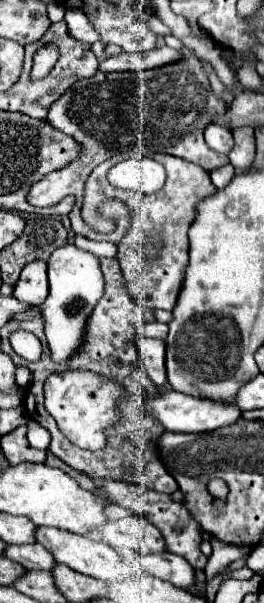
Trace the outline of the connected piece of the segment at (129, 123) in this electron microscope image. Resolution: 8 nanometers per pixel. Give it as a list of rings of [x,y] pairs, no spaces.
[[[189,48],[183,50],[181,62],[167,64],[157,70],[111,72],[111,74],[97,72],[91,78],[79,80],[51,106],[47,120],[53,128],[71,136],[81,146],[83,156],[79,156],[69,166],[53,171],[43,180],[35,182],[27,194],[27,202],[43,208],[59,204],[67,194],[73,194],[77,198],[69,214],[73,232],[87,236],[91,240],[99,240],[99,232],[91,230],[81,218],[83,188],[93,168],[111,158],[113,154],[131,150],[135,136],[135,146],[147,146],[149,150],[155,152],[165,152],[185,158],[201,166],[203,170],[217,170],[225,166],[229,158],[225,154],[213,152],[205,144],[203,130],[205,126],[215,122],[221,114],[225,114],[225,106],[211,92],[209,80],[197,56]]]

